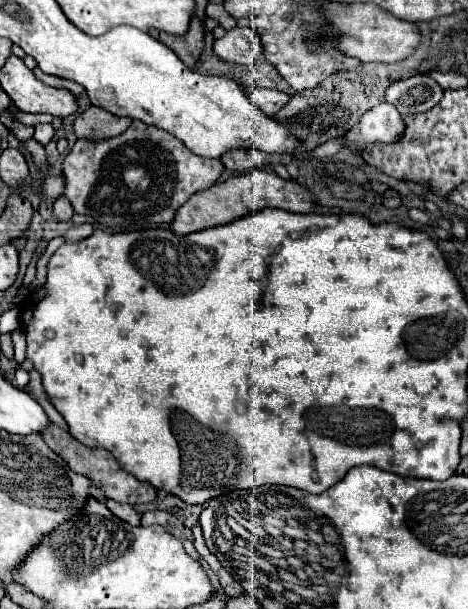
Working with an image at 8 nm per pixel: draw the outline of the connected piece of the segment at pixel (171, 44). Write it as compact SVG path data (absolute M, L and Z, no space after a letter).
M192 16L190 20L190 26L188 26L188 32L182 34L182 36L176 36L176 34L168 34L168 32L162 32L162 30L150 30L152 38L160 40L162 44L166 44L172 52L176 52L176 56L190 68L194 68L194 64L198 62L198 56L204 48L204 26L200 22L198 16Z

